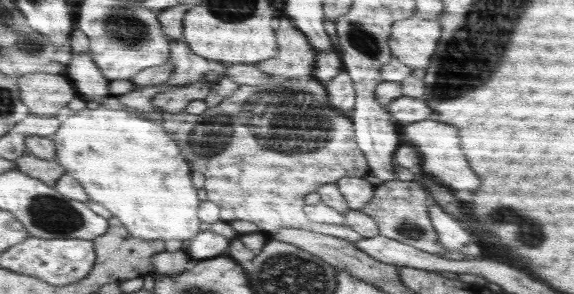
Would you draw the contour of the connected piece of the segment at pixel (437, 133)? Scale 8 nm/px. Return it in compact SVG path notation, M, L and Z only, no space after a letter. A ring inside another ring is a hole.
M422 120L414 122L402 128L402 140L416 146L416 150L422 156L422 170L426 176L432 176L434 181L438 180L444 186L450 186L452 190L464 190L474 192L480 186L478 176L470 168L468 160L462 156L462 148L458 142L458 132L450 124L440 124L438 120Z

